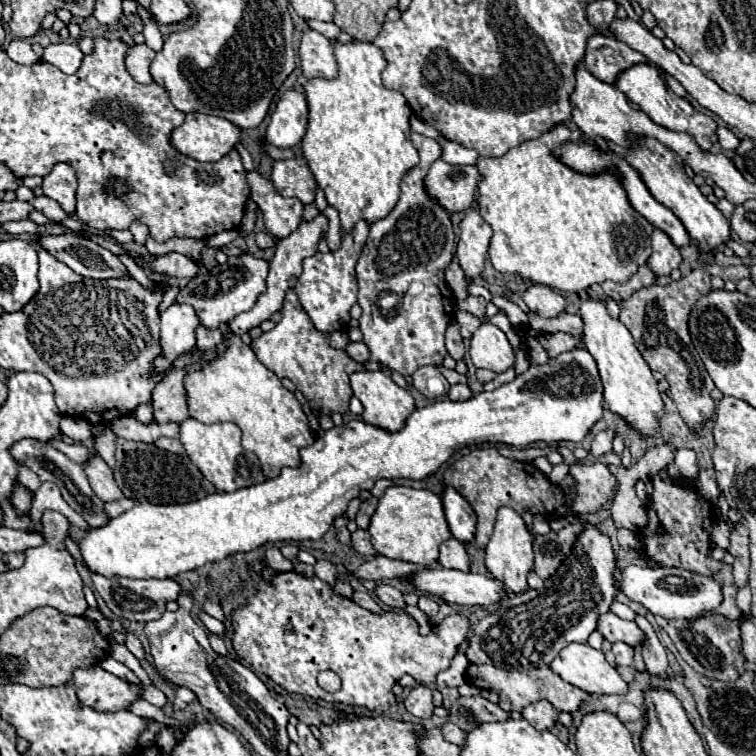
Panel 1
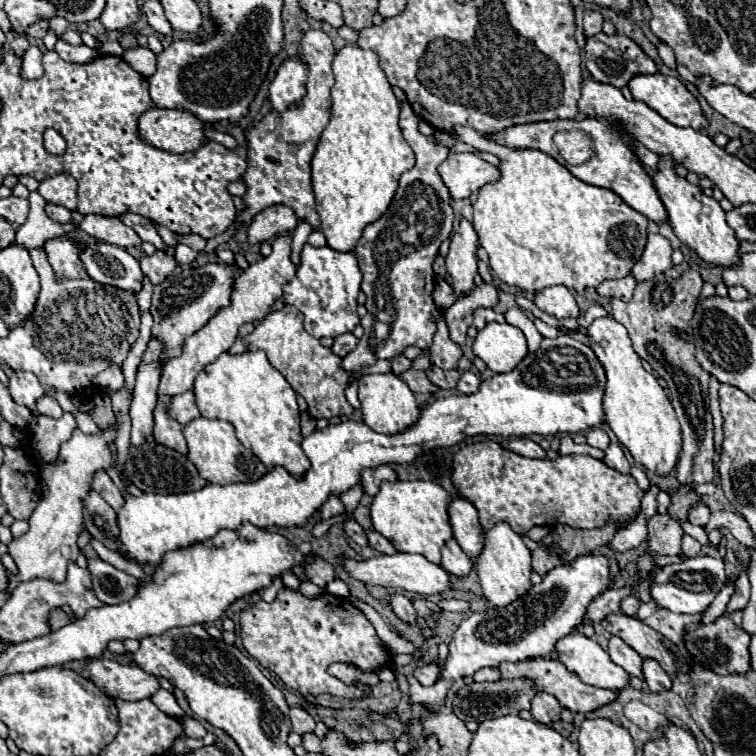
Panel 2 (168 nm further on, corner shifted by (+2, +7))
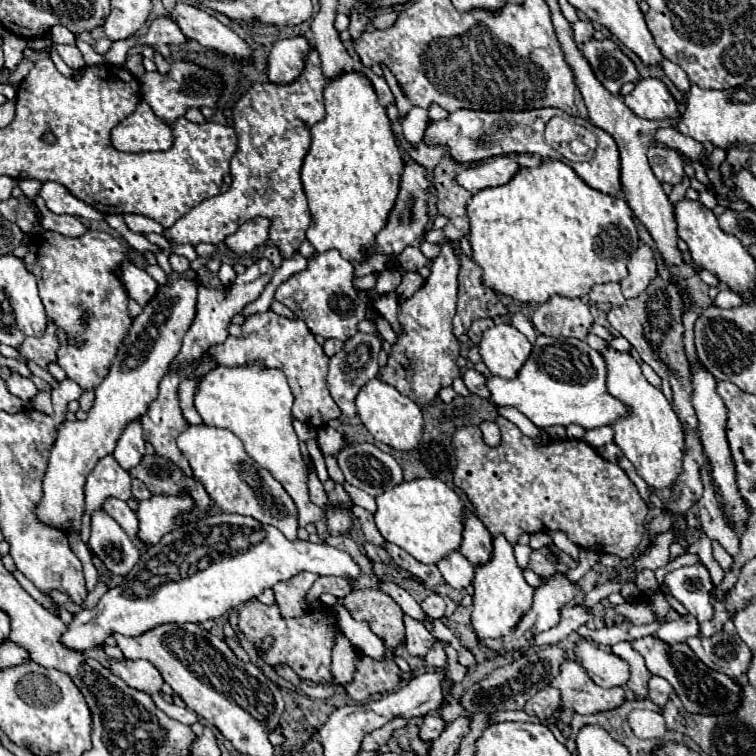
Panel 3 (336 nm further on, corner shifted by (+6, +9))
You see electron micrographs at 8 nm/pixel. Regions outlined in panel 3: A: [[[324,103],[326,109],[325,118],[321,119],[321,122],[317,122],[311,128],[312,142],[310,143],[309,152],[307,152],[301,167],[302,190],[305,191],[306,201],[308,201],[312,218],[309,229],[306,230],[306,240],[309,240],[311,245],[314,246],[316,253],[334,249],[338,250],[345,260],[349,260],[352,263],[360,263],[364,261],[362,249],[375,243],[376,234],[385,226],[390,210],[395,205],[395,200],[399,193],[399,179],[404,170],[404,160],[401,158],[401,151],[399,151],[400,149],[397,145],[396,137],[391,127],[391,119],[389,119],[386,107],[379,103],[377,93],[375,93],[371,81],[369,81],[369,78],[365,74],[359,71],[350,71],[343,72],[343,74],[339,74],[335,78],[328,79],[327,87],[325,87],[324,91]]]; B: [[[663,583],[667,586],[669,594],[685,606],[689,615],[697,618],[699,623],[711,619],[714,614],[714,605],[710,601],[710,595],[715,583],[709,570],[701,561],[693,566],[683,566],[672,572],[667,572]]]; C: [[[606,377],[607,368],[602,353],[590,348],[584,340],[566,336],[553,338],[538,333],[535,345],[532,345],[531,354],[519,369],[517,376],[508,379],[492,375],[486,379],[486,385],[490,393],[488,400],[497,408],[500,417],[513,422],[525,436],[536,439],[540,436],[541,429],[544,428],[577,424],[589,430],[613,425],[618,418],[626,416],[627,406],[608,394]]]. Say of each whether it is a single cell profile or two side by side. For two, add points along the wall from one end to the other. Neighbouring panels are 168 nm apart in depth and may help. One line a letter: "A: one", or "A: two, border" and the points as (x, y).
A: one
B: one
C: two, border (497, 408), (512, 406), (540, 429)

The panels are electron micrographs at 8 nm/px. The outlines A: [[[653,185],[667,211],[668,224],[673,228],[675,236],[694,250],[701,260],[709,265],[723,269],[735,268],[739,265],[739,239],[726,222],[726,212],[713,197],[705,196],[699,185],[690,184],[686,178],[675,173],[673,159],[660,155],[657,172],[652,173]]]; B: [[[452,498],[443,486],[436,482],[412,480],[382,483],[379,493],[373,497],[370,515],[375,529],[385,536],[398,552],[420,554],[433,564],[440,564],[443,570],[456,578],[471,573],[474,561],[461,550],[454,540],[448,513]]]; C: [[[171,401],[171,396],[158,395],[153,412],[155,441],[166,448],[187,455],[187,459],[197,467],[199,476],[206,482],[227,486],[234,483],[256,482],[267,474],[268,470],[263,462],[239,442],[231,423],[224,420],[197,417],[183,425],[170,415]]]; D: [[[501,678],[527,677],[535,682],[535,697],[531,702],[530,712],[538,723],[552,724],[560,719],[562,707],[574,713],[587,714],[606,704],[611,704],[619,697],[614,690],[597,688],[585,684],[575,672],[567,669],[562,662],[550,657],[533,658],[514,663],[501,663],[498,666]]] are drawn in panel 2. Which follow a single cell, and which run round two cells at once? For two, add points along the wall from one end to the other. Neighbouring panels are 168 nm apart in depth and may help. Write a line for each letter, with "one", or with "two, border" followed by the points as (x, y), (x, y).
A: one
B: two, border (453, 539), (449, 539), (442, 546), (440, 550), (440, 563)
C: two, border (184, 425), (183, 435), (187, 454)
D: two, border (536, 691), (542, 690), (550, 693), (562, 706)

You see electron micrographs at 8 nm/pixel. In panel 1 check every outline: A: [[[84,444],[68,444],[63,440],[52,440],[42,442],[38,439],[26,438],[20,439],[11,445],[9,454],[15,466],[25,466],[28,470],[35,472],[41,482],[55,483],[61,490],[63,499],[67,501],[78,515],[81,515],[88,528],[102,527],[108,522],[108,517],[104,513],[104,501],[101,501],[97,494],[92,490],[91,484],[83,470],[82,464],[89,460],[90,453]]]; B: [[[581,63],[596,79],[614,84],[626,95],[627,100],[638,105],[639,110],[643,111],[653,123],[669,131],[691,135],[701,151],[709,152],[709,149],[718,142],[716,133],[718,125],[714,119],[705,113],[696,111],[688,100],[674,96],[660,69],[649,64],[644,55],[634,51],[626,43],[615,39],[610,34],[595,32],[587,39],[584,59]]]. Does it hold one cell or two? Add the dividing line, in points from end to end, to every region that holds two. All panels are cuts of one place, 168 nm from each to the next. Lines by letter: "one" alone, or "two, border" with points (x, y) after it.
A: two, border (47, 442), (64, 453), (81, 464)
B: two, border (646, 62), (641, 61), (631, 64), (616, 77), (614, 83)

